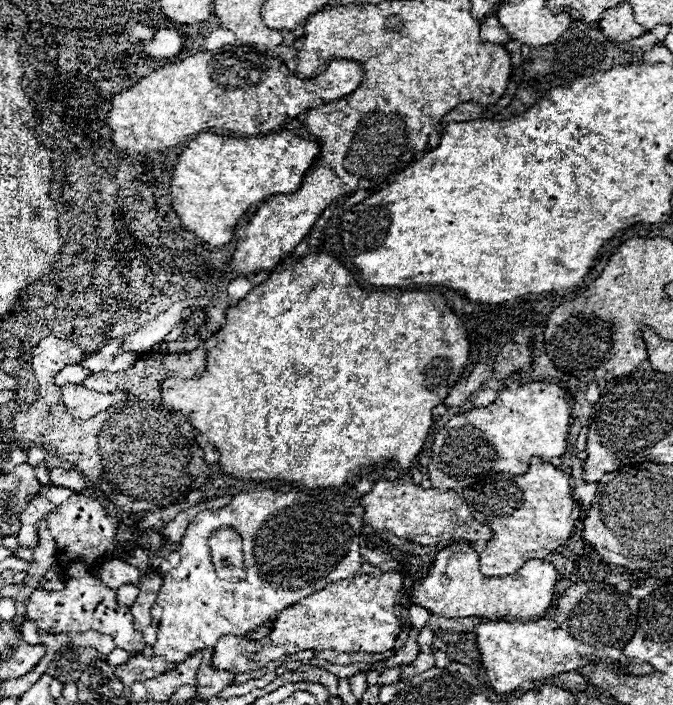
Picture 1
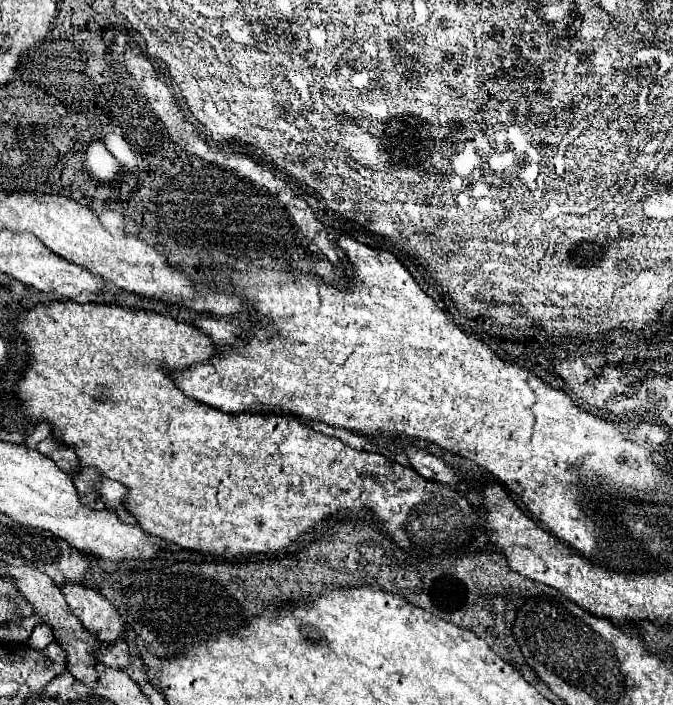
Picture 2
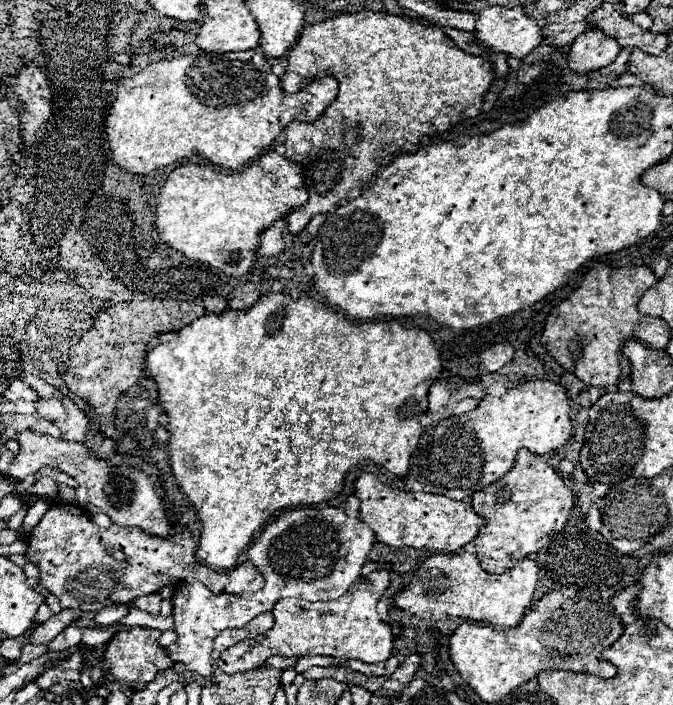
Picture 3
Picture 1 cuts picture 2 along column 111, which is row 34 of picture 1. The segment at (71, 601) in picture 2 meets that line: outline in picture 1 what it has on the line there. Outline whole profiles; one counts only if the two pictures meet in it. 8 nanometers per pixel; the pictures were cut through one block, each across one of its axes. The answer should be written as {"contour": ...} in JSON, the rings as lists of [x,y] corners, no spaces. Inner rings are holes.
{"contour":[[[622,2],[620,6],[606,10],[598,24],[600,24],[600,30],[604,30],[604,36],[608,36],[608,40],[612,40],[616,44],[628,42],[628,40],[644,34],[644,30],[636,24],[632,6],[628,2]]]}

